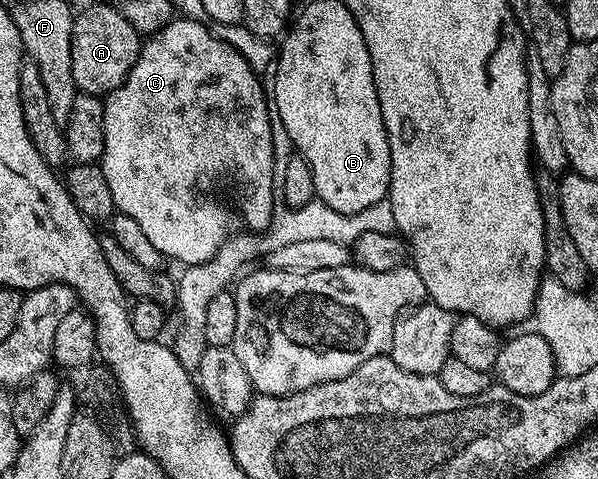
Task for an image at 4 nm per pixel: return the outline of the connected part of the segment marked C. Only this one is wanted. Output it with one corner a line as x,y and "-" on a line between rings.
173,17
160,31
153,31
140,44
138,61
130,69
126,81
118,89
108,92
104,99
106,113
106,149
99,161
106,173
106,185
110,185
110,197
114,197
116,211
126,217
134,217
138,225
146,232
146,238
153,243
154,249
162,253
165,260
177,259
180,265
193,267
210,261
218,253
229,234
228,215
224,212
224,203
216,199
228,187
228,195
240,206
240,215
248,222
249,232
260,233
268,226
274,206
274,149
271,143
271,115
269,100
266,98
266,87
261,76
247,63
245,57
223,39
210,30
207,22
185,17

